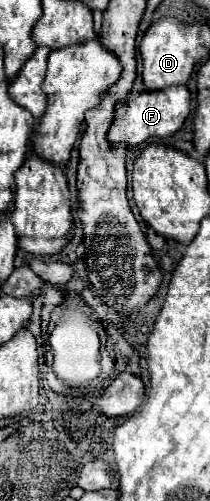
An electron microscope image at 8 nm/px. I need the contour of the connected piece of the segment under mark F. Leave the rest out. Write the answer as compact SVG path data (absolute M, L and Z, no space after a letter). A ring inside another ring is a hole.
M170 87L164 91L142 91L134 101L128 101L126 105L118 105L114 125L108 131L110 145L124 143L128 147L140 145L148 141L150 137L172 137L186 121L190 113L190 91L188 87Z

